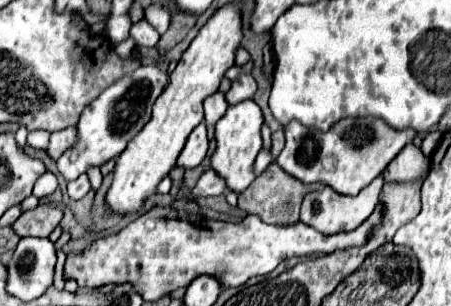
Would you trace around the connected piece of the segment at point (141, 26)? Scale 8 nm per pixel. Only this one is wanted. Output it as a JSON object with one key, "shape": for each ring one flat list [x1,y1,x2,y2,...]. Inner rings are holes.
{"shape":[[143,18,141,21,132,25,130,35,135,41,136,46,154,47,159,41,159,33]]}

